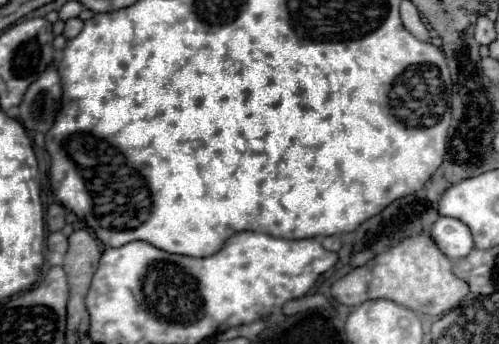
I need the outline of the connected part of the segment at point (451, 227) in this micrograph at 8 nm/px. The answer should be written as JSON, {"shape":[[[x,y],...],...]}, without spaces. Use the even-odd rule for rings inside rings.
{"shape":[[[440,217],[434,223],[430,237],[436,241],[440,251],[452,261],[466,257],[474,249],[474,239],[468,225],[454,217]]]}

